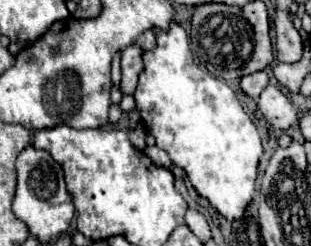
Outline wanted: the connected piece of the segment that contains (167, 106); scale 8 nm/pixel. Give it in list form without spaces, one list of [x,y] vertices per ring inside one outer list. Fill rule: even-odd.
[[[170,23],[168,31],[156,29],[156,49],[146,51],[144,57],[144,69],[140,73],[134,99],[136,109],[142,117],[142,123],[148,133],[156,137],[156,145],[164,149],[172,163],[182,167],[188,175],[192,187],[196,193],[210,201],[210,205],[224,215],[228,221],[242,219],[246,207],[252,201],[254,195],[254,183],[258,173],[258,161],[262,157],[262,141],[258,135],[256,125],[246,115],[242,105],[238,103],[234,91],[220,79],[212,77],[210,73],[202,71],[190,53],[188,35],[178,23]]]

